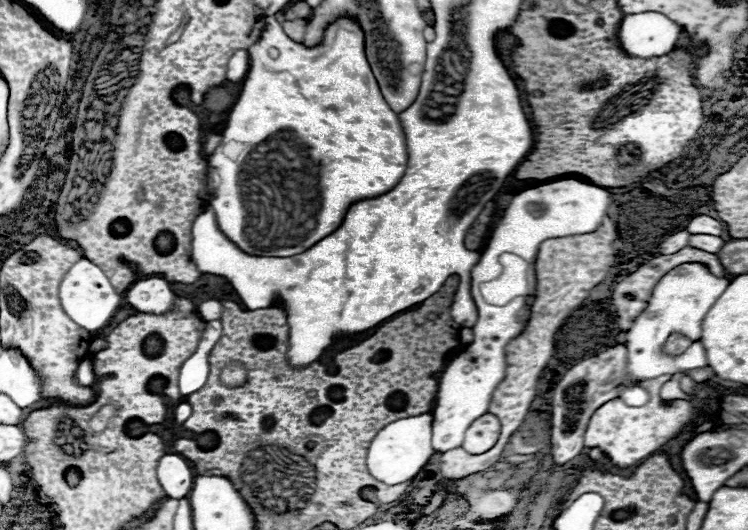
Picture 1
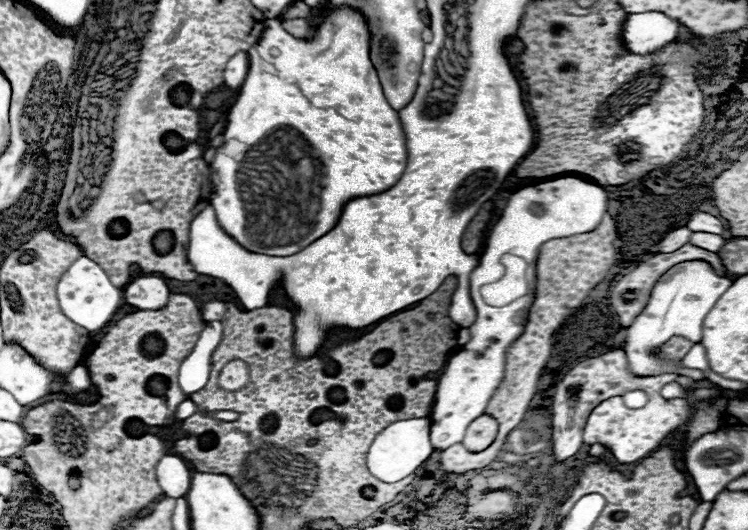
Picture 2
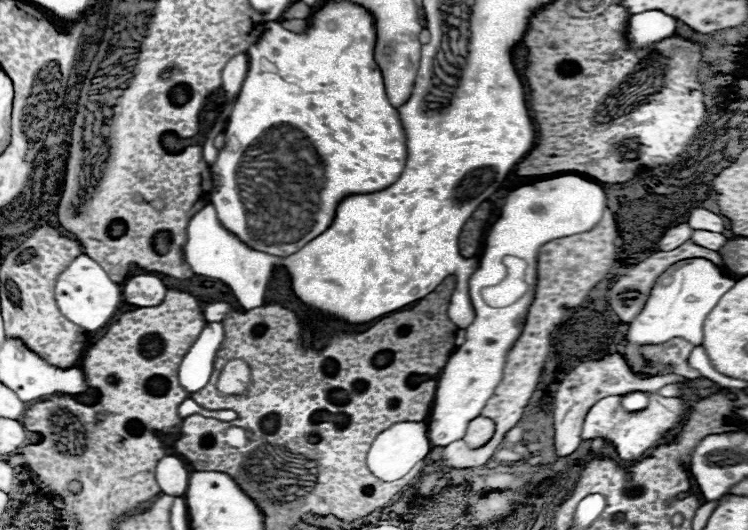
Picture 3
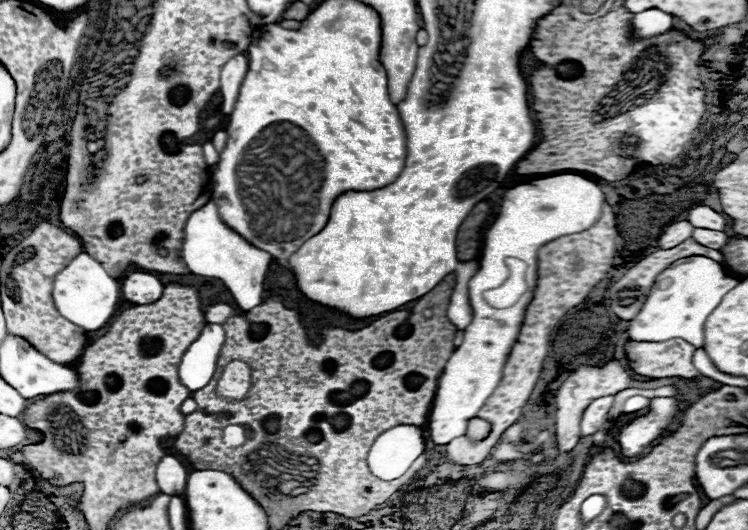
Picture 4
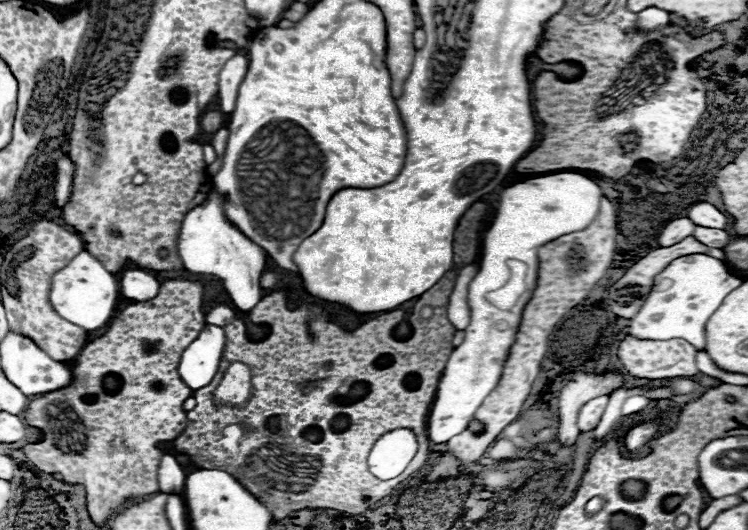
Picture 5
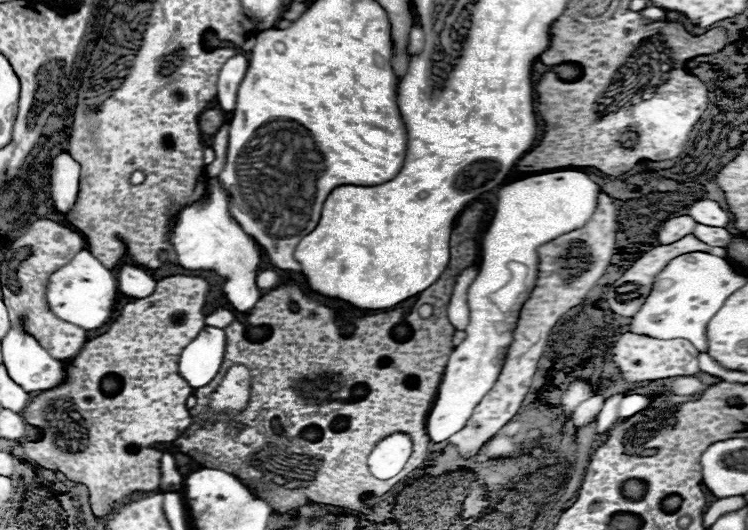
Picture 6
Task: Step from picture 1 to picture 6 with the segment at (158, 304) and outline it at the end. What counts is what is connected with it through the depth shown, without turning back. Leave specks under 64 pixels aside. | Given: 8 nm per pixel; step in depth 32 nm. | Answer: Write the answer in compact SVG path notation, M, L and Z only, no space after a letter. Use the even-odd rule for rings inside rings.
M122 264L116 274L118 274L120 292L128 298L146 298L156 290L156 280L138 266Z

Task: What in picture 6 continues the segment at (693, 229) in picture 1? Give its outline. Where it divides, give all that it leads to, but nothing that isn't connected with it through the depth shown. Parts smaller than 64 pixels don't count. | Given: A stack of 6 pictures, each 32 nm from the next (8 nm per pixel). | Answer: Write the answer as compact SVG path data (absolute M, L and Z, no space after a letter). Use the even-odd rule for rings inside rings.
M698 200L690 206L690 216L704 226L716 226L716 228L724 228L730 222L730 214L726 210L722 210L716 202L712 200Z

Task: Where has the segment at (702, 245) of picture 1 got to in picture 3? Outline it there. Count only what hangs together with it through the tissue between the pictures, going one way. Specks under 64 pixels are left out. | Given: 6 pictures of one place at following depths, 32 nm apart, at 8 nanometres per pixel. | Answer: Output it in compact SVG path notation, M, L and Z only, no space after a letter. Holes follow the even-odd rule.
M694 230L692 238L690 238L694 244L702 246L702 248L708 248L708 250L720 250L728 240L722 236L722 234L716 234L716 232L698 232Z

